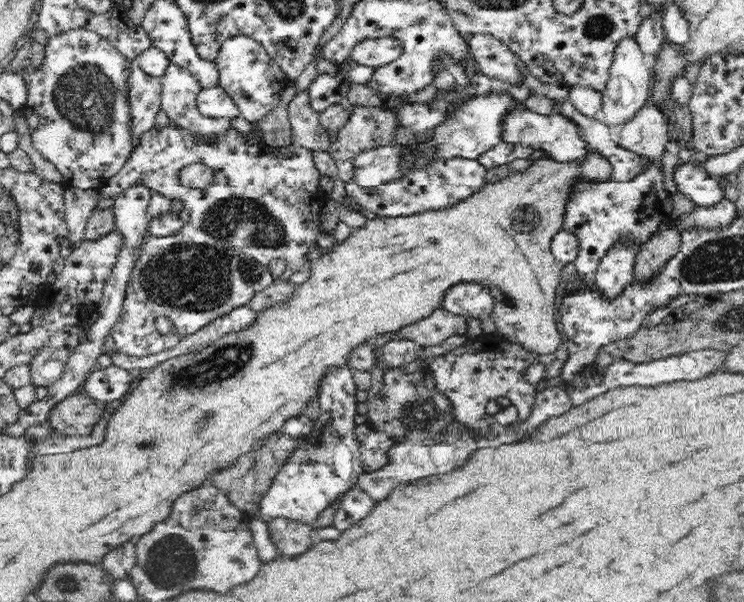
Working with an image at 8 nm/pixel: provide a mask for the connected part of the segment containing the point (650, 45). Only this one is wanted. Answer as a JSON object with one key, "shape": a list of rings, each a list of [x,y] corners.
{"shape":[[[669,2],[650,4],[650,14],[640,19],[635,30],[635,39],[642,52],[649,57],[655,53],[659,44],[664,40],[663,14]]]}

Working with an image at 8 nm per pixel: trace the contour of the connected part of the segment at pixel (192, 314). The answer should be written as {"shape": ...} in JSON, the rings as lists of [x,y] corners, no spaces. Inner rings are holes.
{"shape":[[[179,126],[164,130],[149,130],[142,136],[140,146],[134,149],[122,168],[111,176],[106,184],[97,189],[97,198],[114,200],[134,181],[142,179],[152,190],[174,200],[182,200],[189,212],[190,222],[180,232],[166,238],[149,237],[144,244],[140,260],[134,266],[126,287],[125,299],[117,321],[109,330],[116,350],[128,356],[158,355],[174,348],[184,336],[202,328],[206,321],[224,314],[231,308],[244,305],[253,292],[262,290],[278,280],[288,278],[306,266],[304,256],[309,244],[320,233],[318,212],[324,203],[324,193],[318,180],[320,171],[314,165],[308,149],[298,144],[287,147],[270,147],[266,144],[248,145],[244,136],[228,130],[216,144],[204,144],[191,132]],[[202,163],[212,172],[211,184],[202,188],[186,188],[178,184],[175,172],[188,164]],[[272,260],[284,260],[286,268],[274,276],[270,271]],[[158,318],[169,320],[169,331],[160,332],[156,327]]]}

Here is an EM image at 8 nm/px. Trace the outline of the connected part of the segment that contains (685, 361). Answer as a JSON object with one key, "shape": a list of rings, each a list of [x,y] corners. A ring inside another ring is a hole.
{"shape":[[[714,347],[692,349],[683,353],[662,357],[661,359],[651,360],[649,363],[634,364],[633,362],[617,358],[604,369],[597,364],[583,367],[578,376],[572,380],[566,389],[569,391],[569,397],[573,405],[578,406],[592,397],[618,387],[634,385],[655,387],[659,384],[672,382],[672,380],[698,380],[698,378],[704,378],[713,373],[714,370],[718,370],[718,368],[724,368],[726,358],[728,358],[728,351],[715,349]]]}

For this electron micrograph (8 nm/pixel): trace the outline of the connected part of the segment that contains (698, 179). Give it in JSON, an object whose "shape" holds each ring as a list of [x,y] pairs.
{"shape":[[[684,164],[674,172],[674,180],[678,190],[688,196],[695,205],[712,208],[725,199],[721,183],[701,168]]]}

